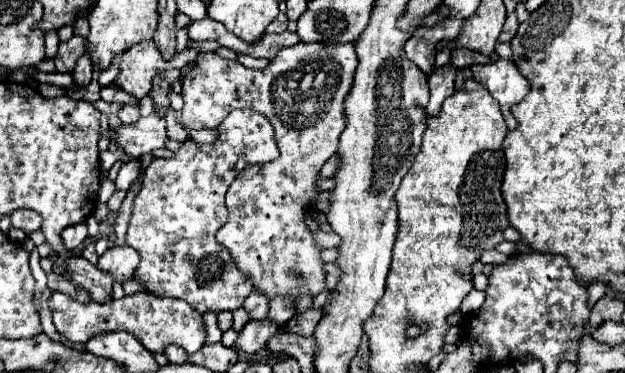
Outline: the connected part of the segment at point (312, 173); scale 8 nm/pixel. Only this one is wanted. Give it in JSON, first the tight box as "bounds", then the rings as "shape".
{"bounds":[182,44,358,300],"shape":[[[294,44],[280,50],[264,70],[252,70],[238,60],[220,58],[216,52],[200,54],[196,66],[182,80],[182,126],[186,130],[218,128],[220,122],[238,108],[250,108],[264,114],[272,128],[280,156],[266,164],[246,166],[226,192],[228,222],[216,232],[216,240],[228,248],[234,264],[240,272],[250,276],[252,288],[266,294],[268,300],[286,296],[298,300],[302,296],[318,296],[326,286],[326,272],[322,260],[322,246],[314,240],[310,226],[304,222],[306,212],[312,208],[318,194],[316,184],[324,162],[338,152],[338,140],[346,126],[344,100],[352,88],[358,58],[354,44]]]}

